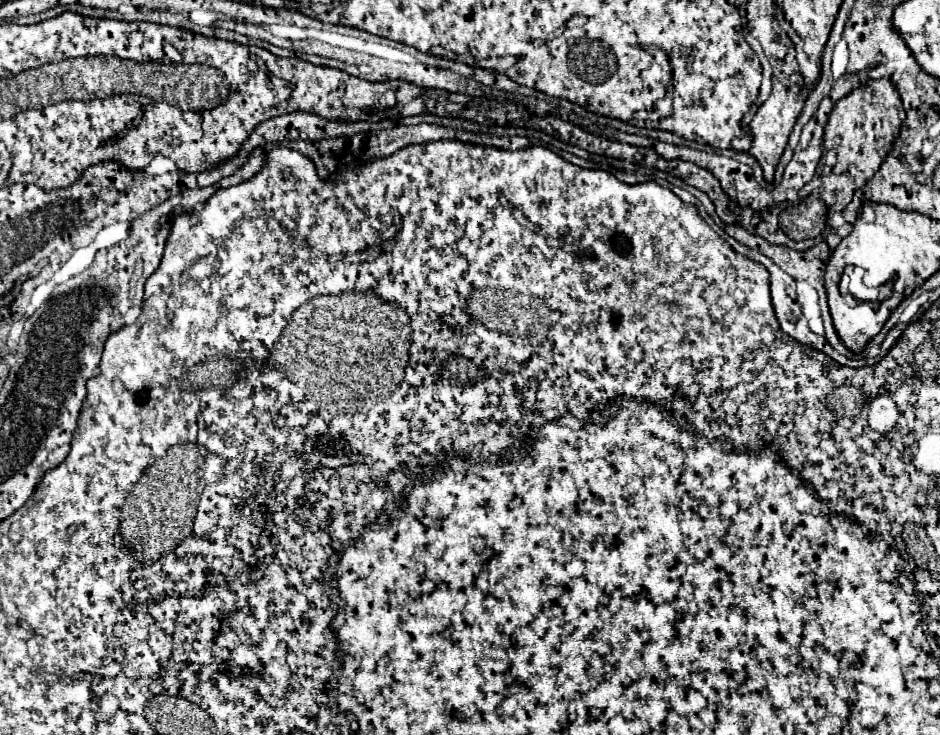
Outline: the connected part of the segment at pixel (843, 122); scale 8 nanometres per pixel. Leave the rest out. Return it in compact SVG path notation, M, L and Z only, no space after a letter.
M872 80L868 88L858 88L856 92L840 98L828 116L822 138L862 138L862 166L868 170L868 180L878 172L880 164L890 154L894 140L900 134L906 114L900 96L890 80Z

